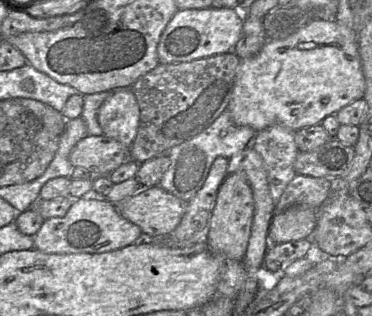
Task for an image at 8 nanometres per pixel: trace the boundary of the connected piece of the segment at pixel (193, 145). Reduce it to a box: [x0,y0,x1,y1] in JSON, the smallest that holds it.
[159,109,257,202]

